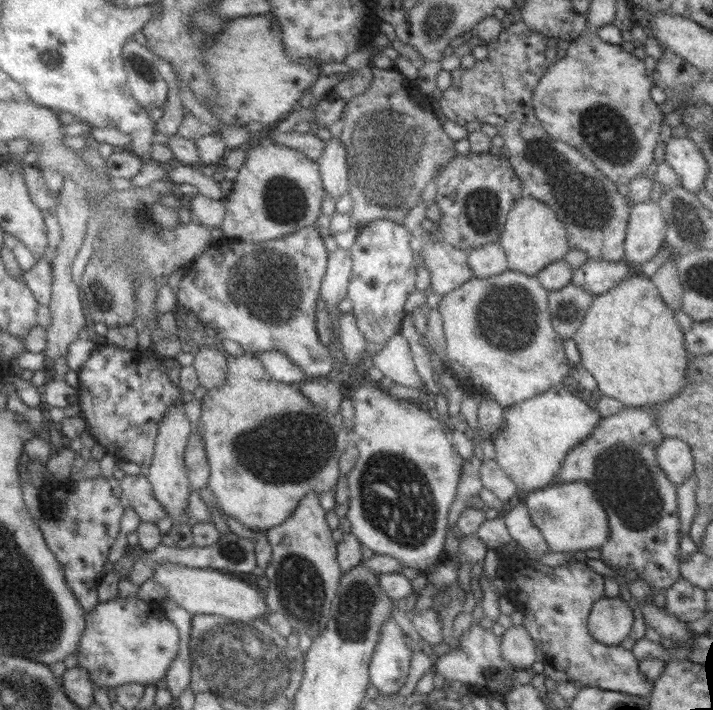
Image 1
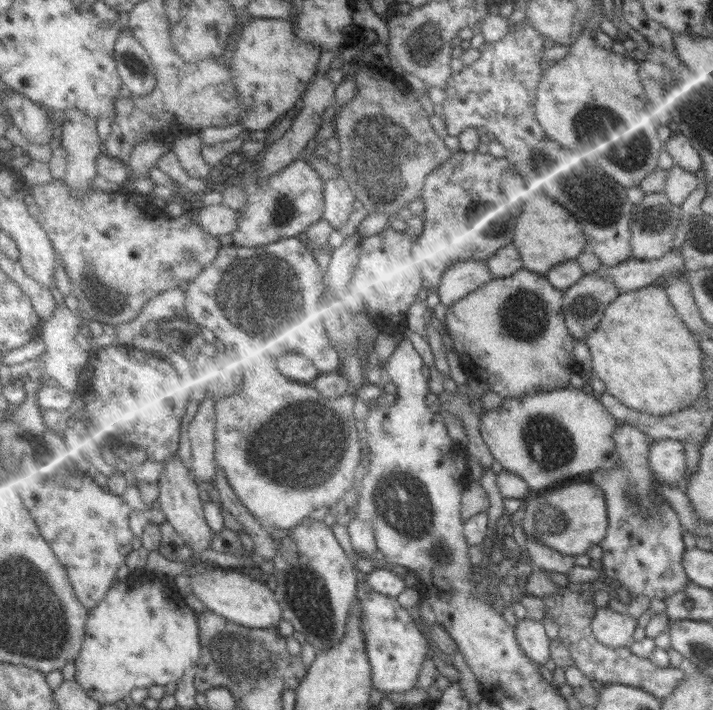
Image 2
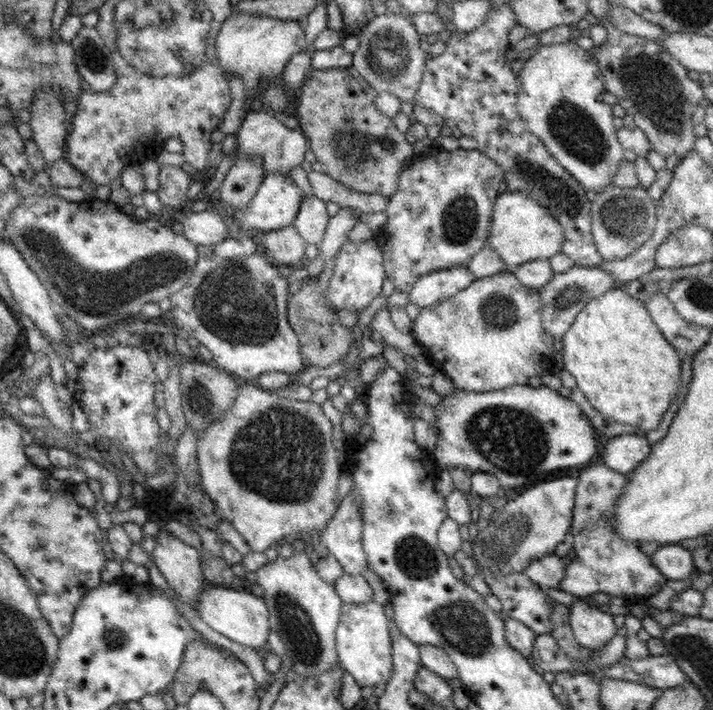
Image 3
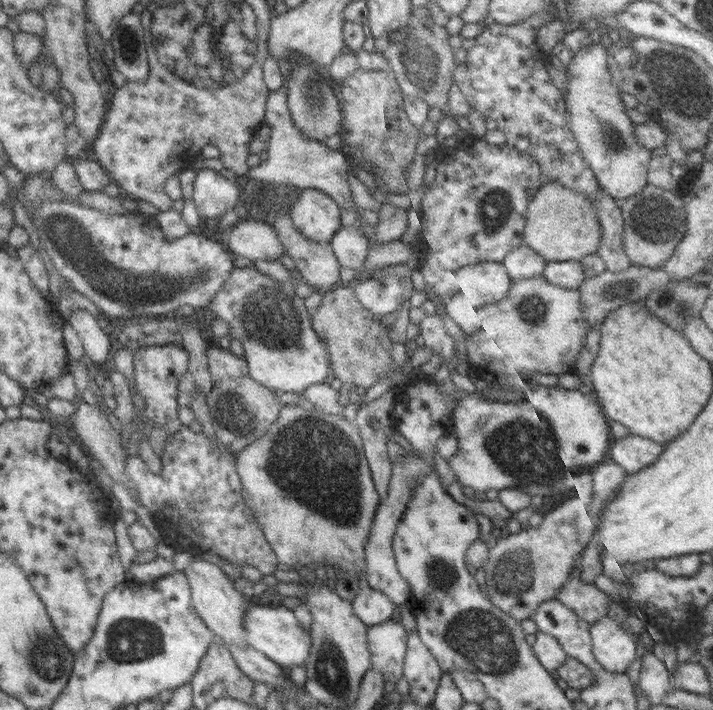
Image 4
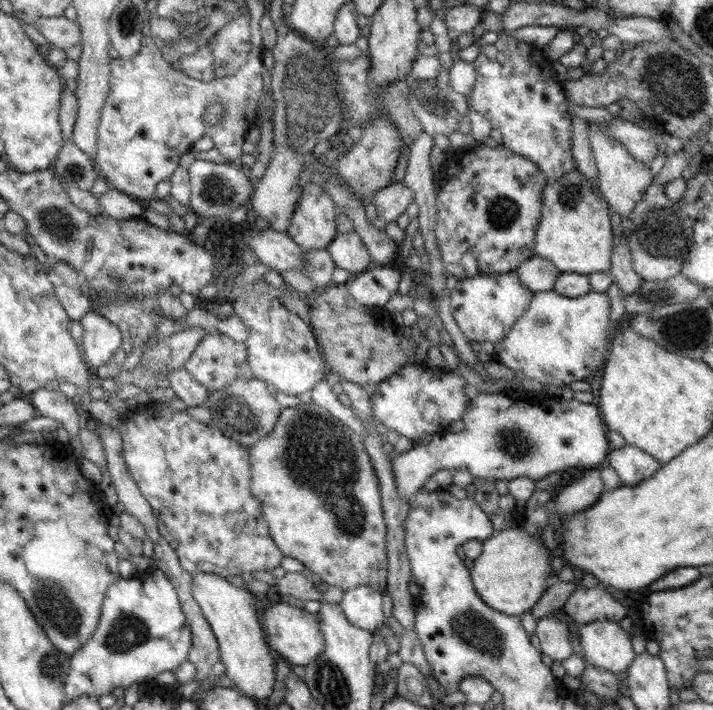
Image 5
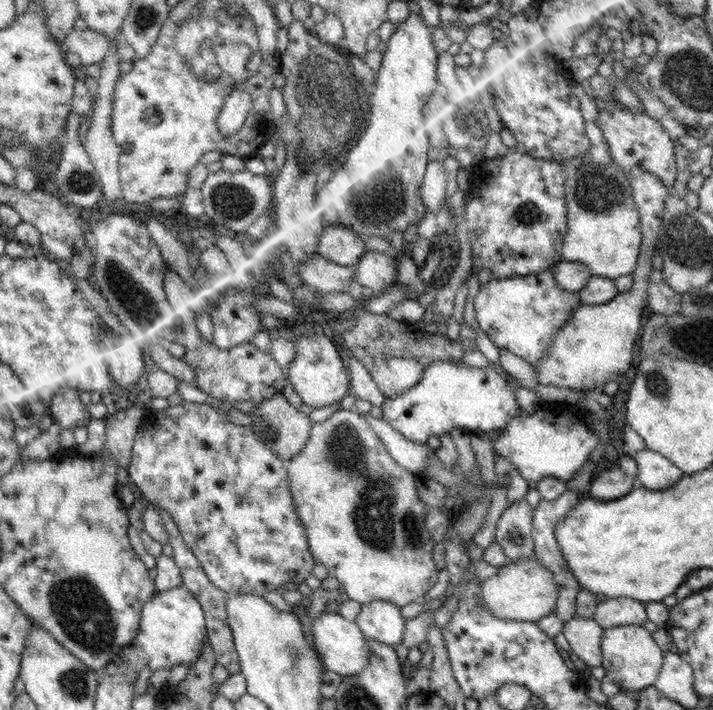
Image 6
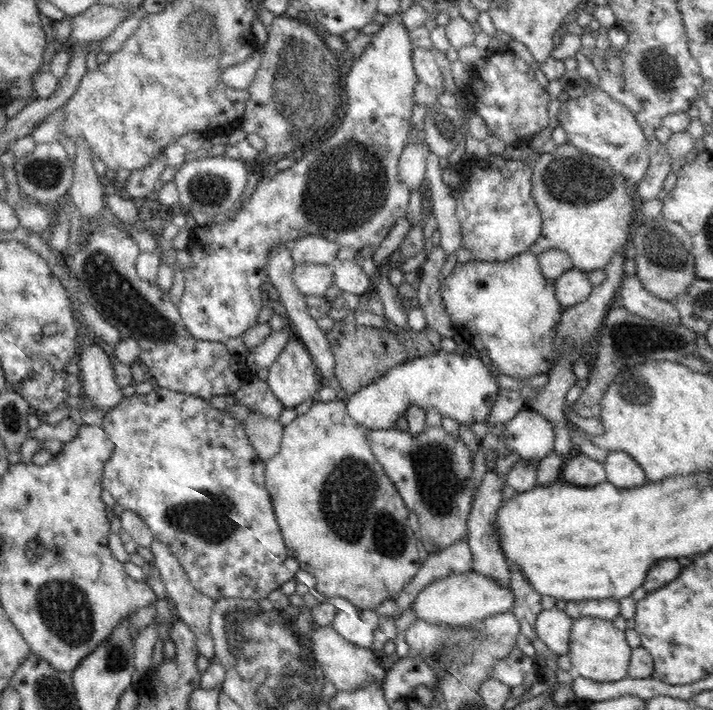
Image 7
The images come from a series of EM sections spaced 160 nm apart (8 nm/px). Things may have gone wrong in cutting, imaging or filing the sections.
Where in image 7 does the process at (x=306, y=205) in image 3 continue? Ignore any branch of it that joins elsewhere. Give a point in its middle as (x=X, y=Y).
(x=347, y=277)

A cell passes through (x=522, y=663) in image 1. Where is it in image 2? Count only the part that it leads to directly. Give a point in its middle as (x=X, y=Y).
(x=533, y=640)

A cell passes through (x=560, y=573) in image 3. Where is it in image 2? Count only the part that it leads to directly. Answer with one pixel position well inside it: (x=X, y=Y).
(x=543, y=558)

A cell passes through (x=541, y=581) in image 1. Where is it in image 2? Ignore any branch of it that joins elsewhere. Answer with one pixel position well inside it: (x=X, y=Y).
(x=573, y=612)

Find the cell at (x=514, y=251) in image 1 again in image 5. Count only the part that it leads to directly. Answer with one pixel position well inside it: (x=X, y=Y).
(x=574, y=233)

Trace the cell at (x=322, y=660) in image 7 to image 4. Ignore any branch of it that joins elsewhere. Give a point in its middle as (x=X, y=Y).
(x=273, y=630)

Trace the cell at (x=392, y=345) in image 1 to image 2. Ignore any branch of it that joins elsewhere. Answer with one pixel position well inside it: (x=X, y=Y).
(x=412, y=494)

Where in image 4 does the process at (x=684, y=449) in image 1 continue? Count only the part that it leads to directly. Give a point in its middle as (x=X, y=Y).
(x=632, y=453)

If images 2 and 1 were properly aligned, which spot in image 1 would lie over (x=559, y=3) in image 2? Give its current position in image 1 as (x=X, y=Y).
(x=564, y=0)

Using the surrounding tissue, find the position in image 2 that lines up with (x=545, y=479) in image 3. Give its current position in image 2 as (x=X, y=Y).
(x=573, y=483)

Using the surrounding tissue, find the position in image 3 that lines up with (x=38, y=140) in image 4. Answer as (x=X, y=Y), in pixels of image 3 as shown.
(x=0, y=144)

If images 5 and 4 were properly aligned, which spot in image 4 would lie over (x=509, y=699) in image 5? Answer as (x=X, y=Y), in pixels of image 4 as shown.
(x=513, y=708)

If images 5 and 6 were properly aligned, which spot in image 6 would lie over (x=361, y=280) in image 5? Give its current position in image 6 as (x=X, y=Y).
(x=384, y=284)

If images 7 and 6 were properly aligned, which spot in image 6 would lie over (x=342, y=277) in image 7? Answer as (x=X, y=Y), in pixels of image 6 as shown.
(x=372, y=286)

